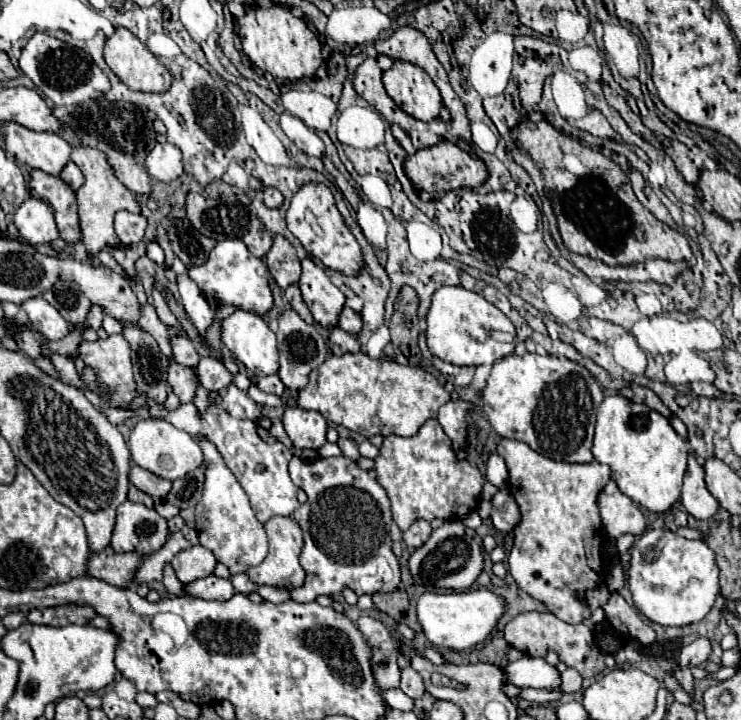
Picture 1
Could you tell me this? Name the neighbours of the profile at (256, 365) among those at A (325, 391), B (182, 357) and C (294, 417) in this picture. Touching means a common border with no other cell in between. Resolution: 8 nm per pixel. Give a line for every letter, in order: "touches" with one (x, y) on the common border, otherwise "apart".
A: apart
B: apart
C: apart

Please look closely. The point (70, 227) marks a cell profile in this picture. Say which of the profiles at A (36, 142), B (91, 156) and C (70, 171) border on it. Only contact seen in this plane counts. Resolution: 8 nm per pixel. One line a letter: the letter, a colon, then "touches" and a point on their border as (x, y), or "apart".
A: touches (45, 171)
B: touches (77, 215)
C: touches (66, 183)

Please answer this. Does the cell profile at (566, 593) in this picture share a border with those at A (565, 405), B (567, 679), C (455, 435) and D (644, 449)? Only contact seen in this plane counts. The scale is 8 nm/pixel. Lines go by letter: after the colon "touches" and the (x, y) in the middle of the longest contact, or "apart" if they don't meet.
A: touches (545, 455)
B: apart
C: apart
D: touches (605, 464)

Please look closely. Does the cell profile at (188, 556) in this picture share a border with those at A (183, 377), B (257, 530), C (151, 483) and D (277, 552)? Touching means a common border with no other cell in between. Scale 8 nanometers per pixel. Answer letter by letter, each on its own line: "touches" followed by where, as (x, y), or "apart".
A: apart
B: touches (210, 551)
C: apart
D: apart

